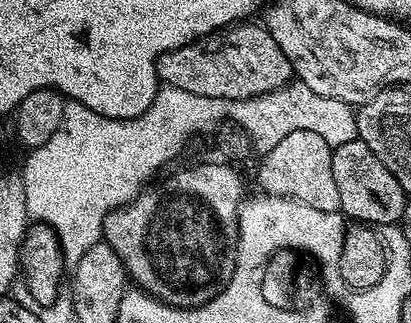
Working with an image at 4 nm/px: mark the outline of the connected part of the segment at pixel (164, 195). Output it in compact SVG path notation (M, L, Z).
M224 161L205 162L190 170L181 170L165 182L161 194L157 190L142 189L128 206L119 206L105 218L104 241L120 256L126 275L138 287L172 306L204 306L217 297L231 280L237 266L237 256L230 240L238 237L237 213L241 210L241 178Z

